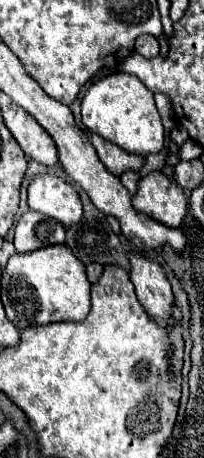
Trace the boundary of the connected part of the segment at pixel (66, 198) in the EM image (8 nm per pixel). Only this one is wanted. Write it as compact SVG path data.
M36 176L28 186L28 206L48 218L54 218L64 228L70 228L82 218L78 192L58 176Z

